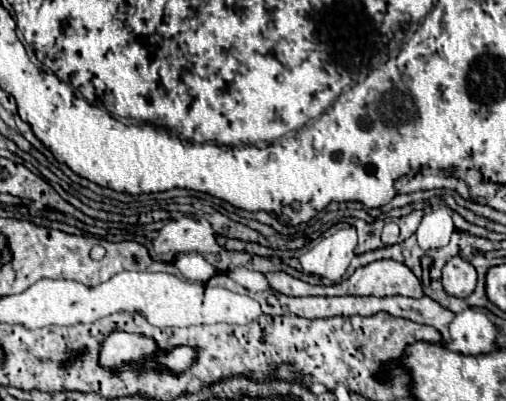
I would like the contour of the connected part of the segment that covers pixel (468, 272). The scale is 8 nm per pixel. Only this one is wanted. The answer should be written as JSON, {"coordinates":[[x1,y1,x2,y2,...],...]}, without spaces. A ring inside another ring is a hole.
{"coordinates":[[453,257,443,267,443,287,449,295,469,297,475,289,475,283,477,283,477,271,469,261]]}

